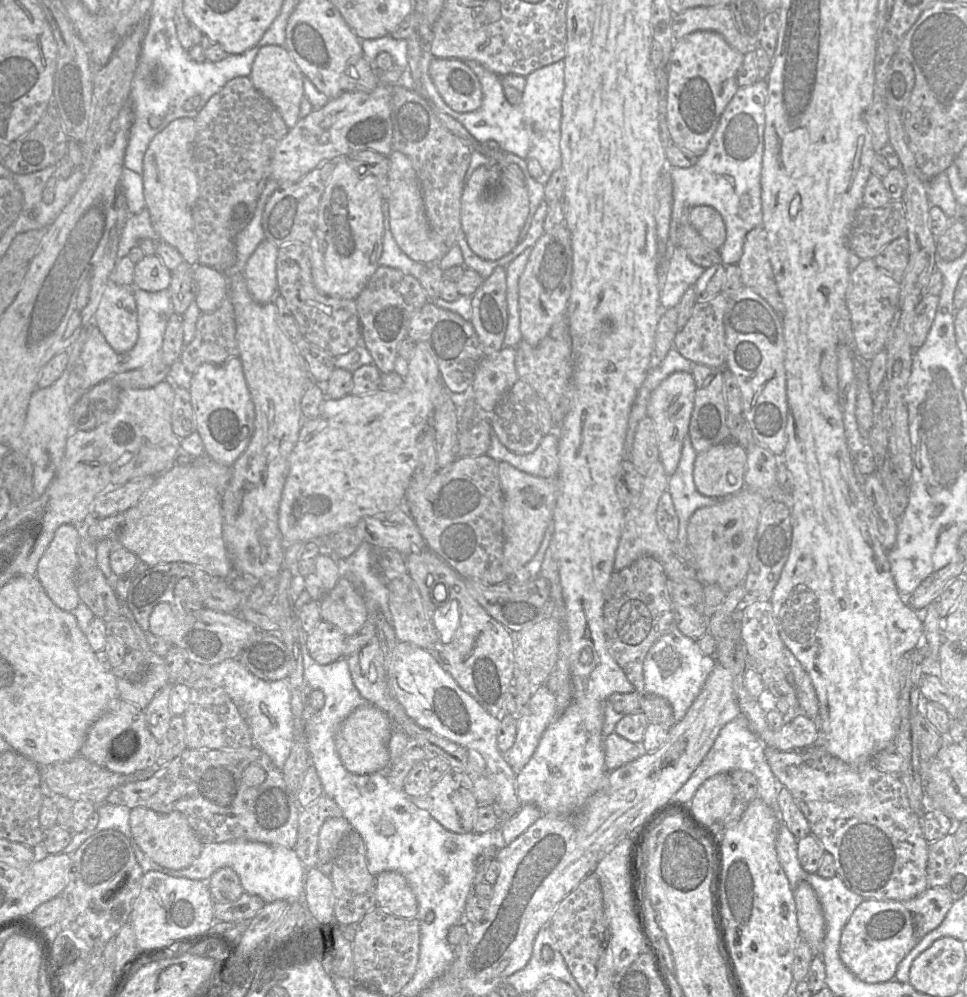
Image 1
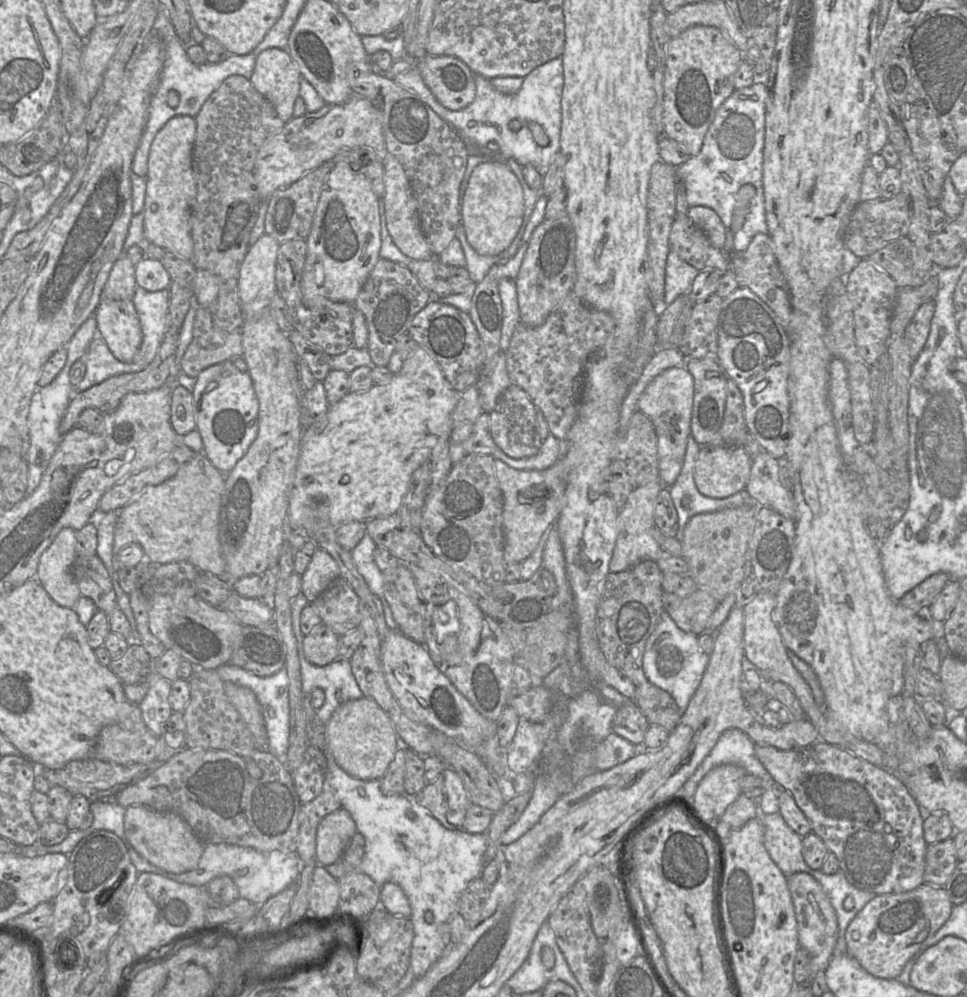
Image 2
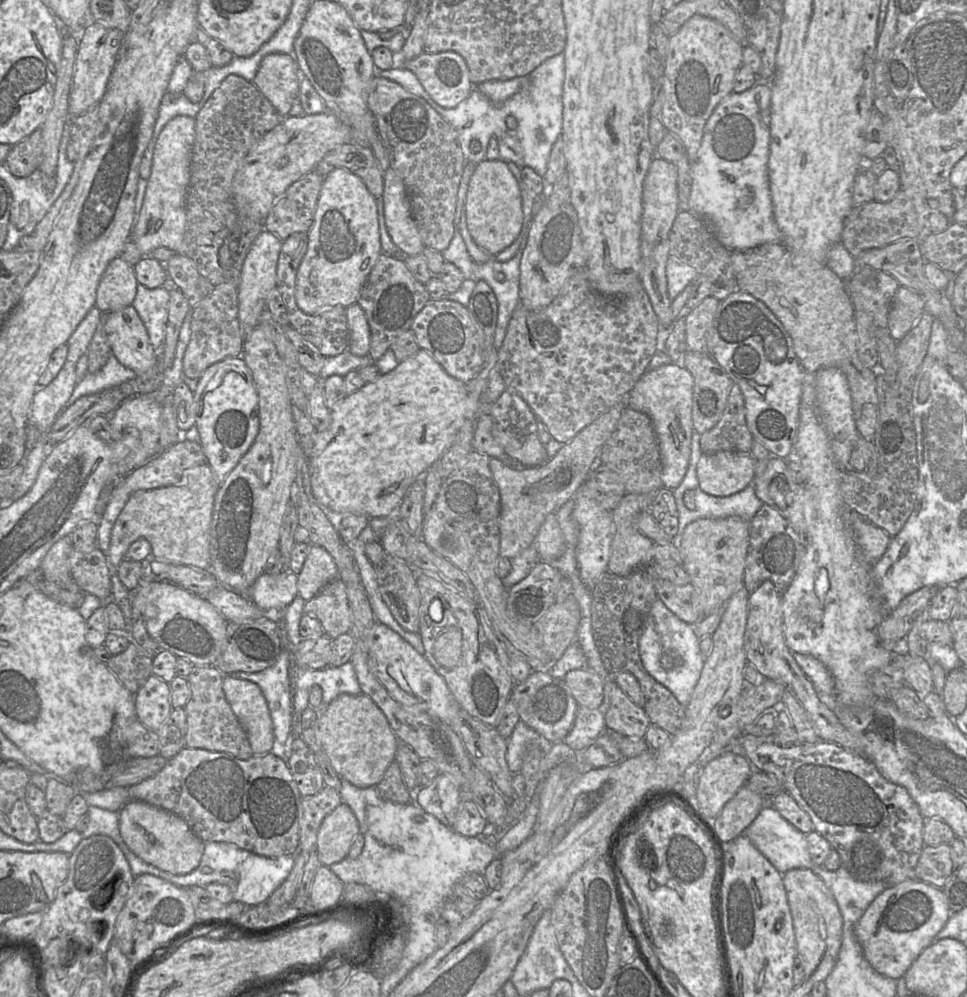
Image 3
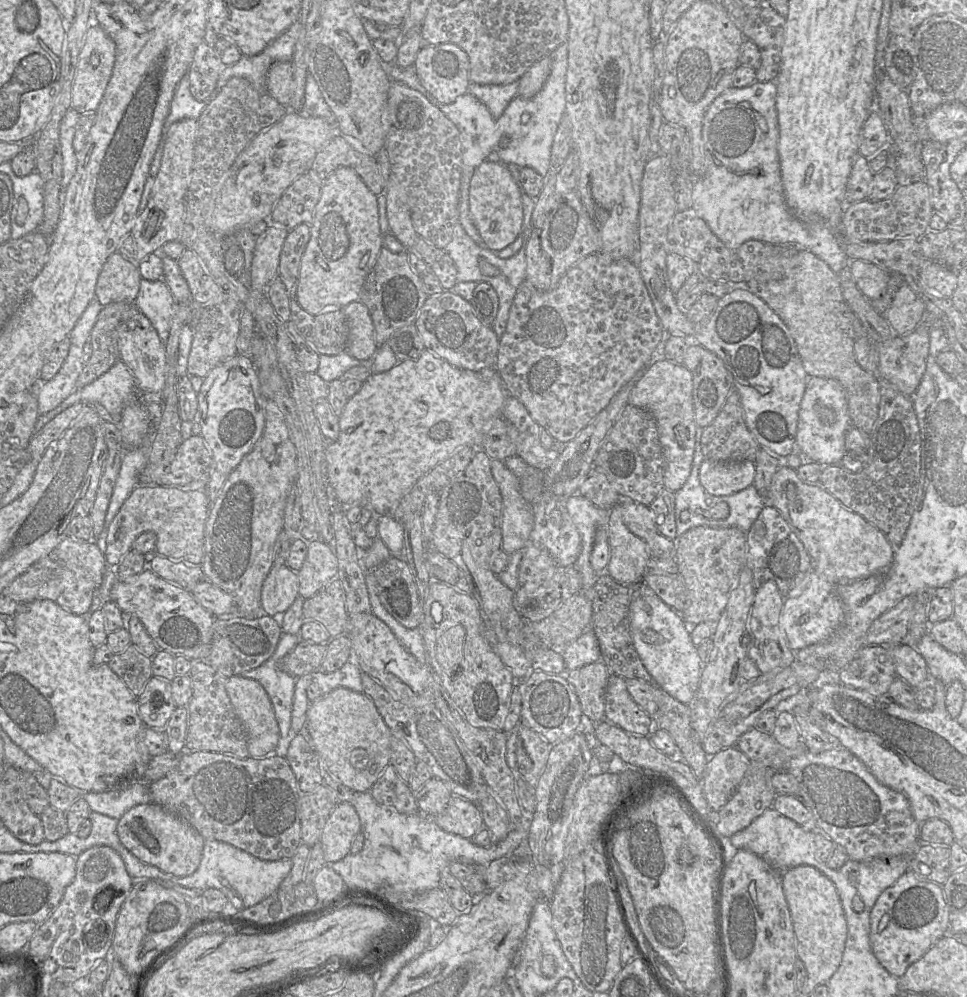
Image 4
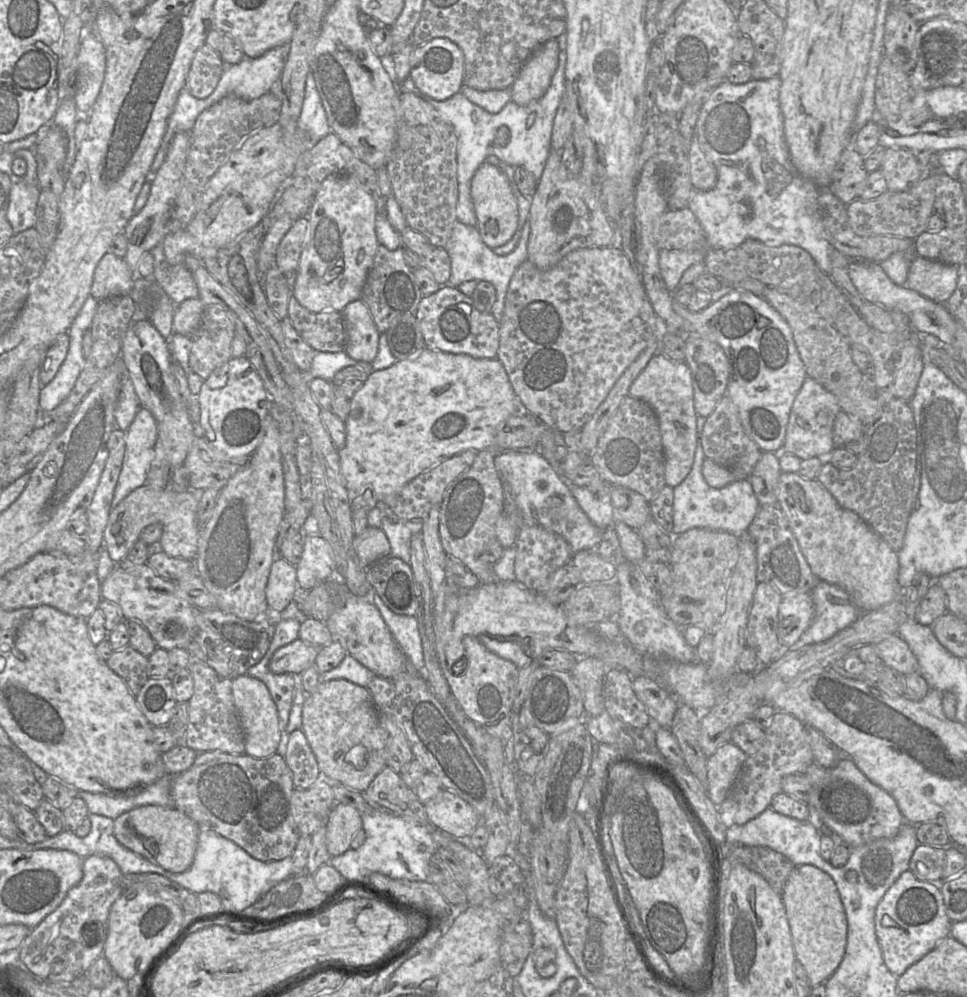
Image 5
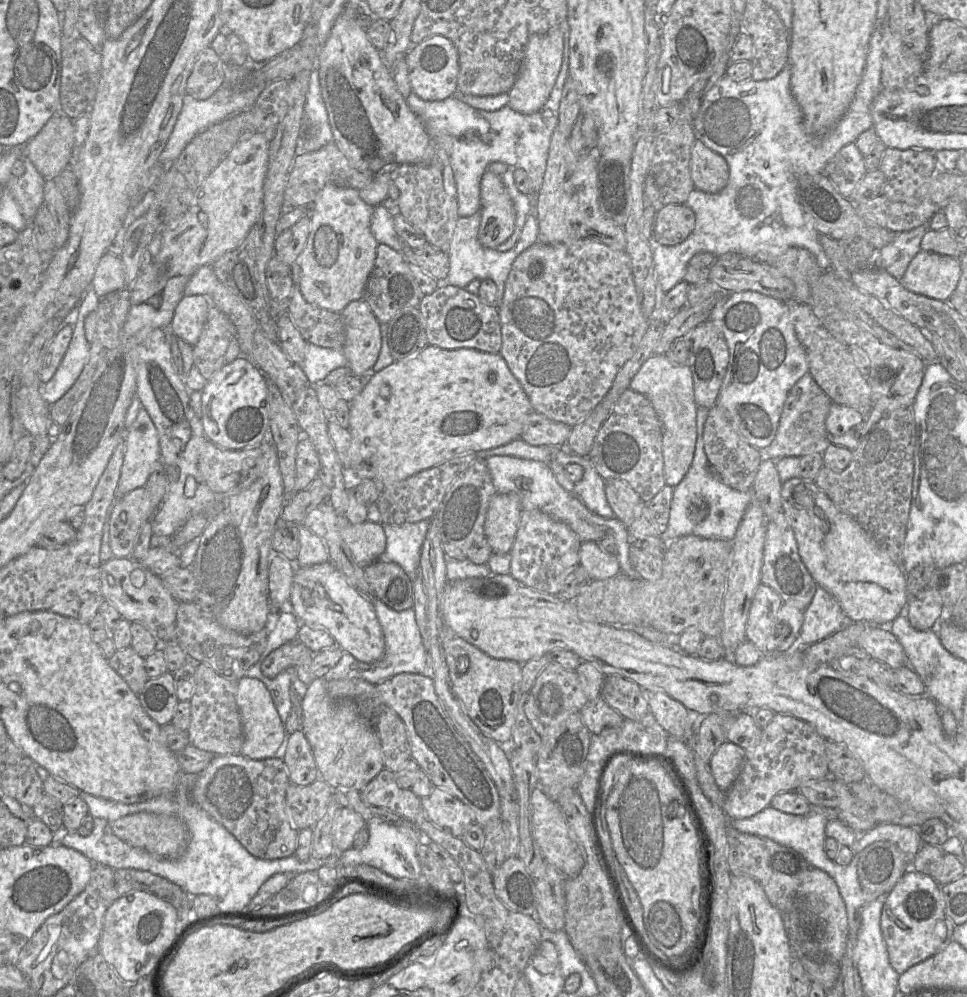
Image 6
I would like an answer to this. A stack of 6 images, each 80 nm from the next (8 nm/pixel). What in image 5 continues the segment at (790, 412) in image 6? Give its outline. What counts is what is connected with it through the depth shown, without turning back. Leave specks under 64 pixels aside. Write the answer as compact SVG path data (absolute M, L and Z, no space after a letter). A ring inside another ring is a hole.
M807 376L794 399L781 452L791 453L801 460L826 458L835 448L833 423L839 411L841 407L836 397L815 379Z

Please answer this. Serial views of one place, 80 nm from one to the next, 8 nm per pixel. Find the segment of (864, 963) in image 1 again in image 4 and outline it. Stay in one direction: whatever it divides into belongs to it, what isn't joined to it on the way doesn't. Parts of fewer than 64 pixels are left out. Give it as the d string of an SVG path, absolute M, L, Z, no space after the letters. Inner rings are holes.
M908 870L885 889L870 914L870 943L881 965L896 978L949 932L950 912L942 886L922 881Z

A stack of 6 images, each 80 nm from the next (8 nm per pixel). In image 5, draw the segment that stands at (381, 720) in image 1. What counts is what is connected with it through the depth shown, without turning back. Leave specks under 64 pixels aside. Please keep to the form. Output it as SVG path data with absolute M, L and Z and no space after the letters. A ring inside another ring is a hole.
M344 679L319 682L312 694L306 695L302 709L302 727L314 753L322 778L363 793L376 775L386 766L385 745L387 732L380 722L379 711L366 687Z

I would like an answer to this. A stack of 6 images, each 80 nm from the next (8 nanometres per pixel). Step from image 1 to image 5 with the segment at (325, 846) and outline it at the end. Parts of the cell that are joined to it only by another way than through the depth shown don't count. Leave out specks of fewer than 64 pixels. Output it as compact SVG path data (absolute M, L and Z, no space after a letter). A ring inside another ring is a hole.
M335 803L325 827L327 850L331 857L336 857L351 849L354 835L362 829L362 817L354 806Z

